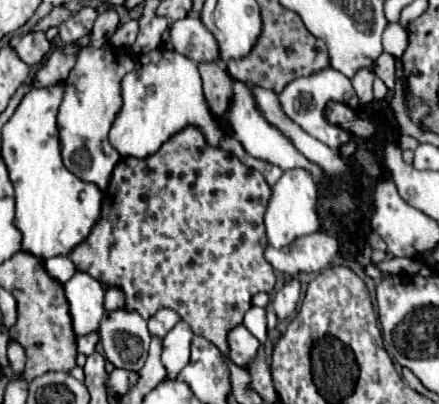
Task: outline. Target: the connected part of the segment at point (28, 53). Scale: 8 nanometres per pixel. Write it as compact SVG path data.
M28 33L16 45L16 53L26 65L44 63L44 59L50 55L50 51L52 51L52 45L44 33Z

